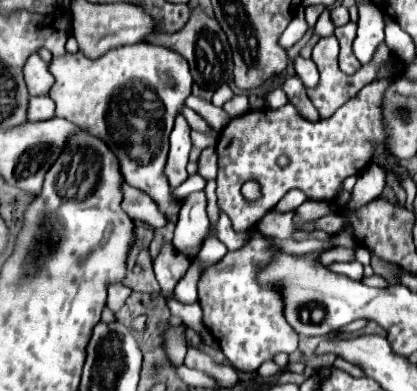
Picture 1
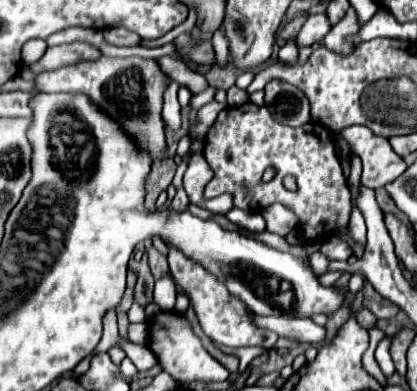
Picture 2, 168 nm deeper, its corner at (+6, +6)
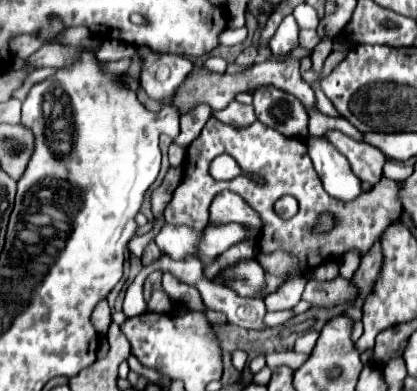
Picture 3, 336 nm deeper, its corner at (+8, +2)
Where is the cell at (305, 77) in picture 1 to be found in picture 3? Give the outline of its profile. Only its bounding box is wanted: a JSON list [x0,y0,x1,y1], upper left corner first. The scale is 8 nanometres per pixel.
[270,16,298,56]

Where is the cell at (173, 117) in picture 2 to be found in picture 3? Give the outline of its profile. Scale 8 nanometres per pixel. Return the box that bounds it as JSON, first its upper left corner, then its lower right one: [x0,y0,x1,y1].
[138,48,194,102]

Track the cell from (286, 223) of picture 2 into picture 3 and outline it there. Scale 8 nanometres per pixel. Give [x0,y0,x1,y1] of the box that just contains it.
[210,192,262,228]

